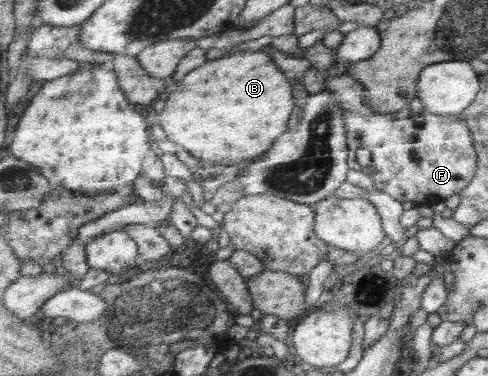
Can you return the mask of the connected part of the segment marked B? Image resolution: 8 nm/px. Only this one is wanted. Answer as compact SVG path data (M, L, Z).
M262 50L234 53L228 58L215 59L196 68L180 82L178 90L172 92L170 89L164 108L155 121L168 134L168 140L184 146L192 156L210 165L234 166L248 158L257 160L260 154L270 150L278 136L288 130L288 122L294 112L292 86L276 61Z

